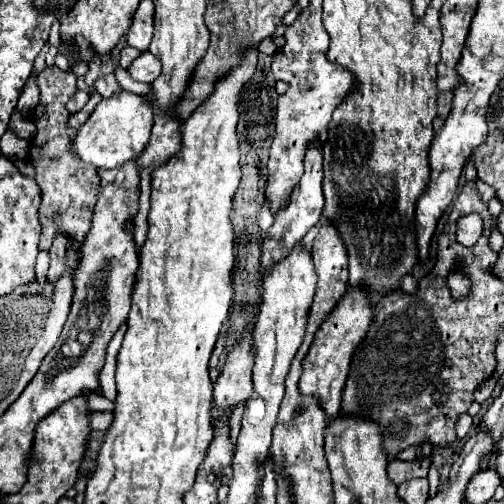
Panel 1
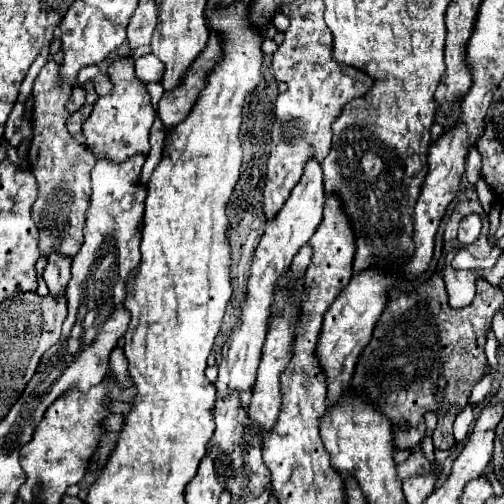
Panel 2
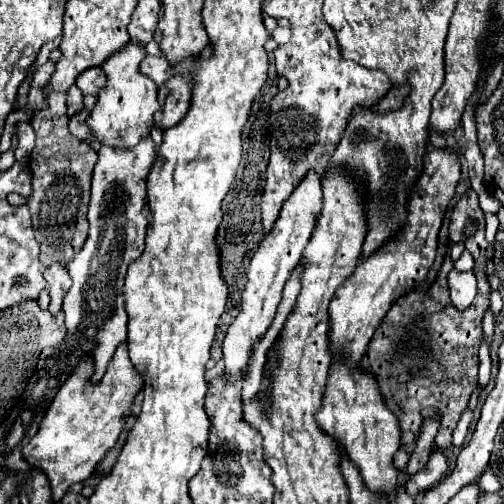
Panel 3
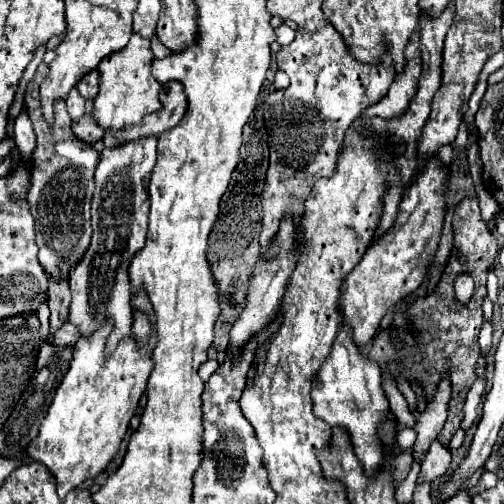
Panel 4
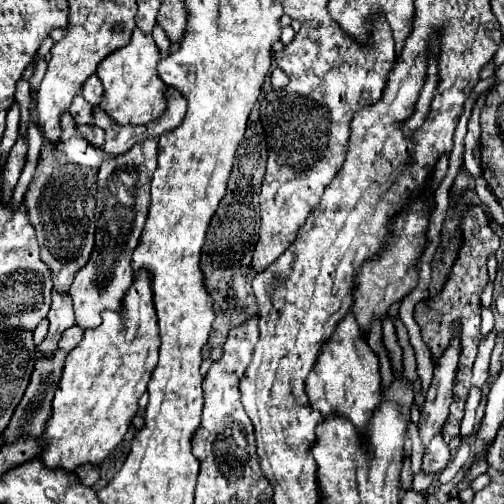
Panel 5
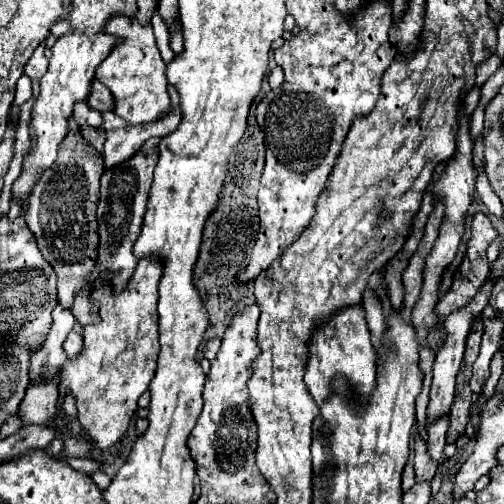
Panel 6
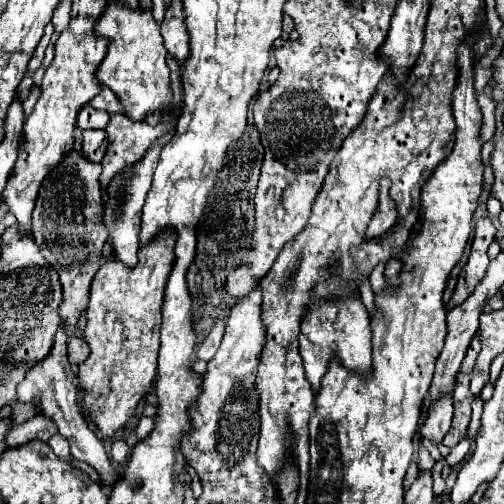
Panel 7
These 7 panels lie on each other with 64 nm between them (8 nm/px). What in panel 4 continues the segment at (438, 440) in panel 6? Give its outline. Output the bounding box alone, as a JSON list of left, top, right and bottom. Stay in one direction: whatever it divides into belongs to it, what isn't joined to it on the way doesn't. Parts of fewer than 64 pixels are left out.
[418,442,450,484]

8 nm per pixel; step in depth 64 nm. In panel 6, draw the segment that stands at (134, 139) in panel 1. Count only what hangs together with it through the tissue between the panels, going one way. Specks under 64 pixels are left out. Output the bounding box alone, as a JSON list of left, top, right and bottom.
[96,16,170,124]

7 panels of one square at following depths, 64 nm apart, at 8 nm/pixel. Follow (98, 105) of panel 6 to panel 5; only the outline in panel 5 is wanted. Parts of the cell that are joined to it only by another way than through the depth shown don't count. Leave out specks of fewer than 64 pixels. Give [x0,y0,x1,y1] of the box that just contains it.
[82,74,104,106]

